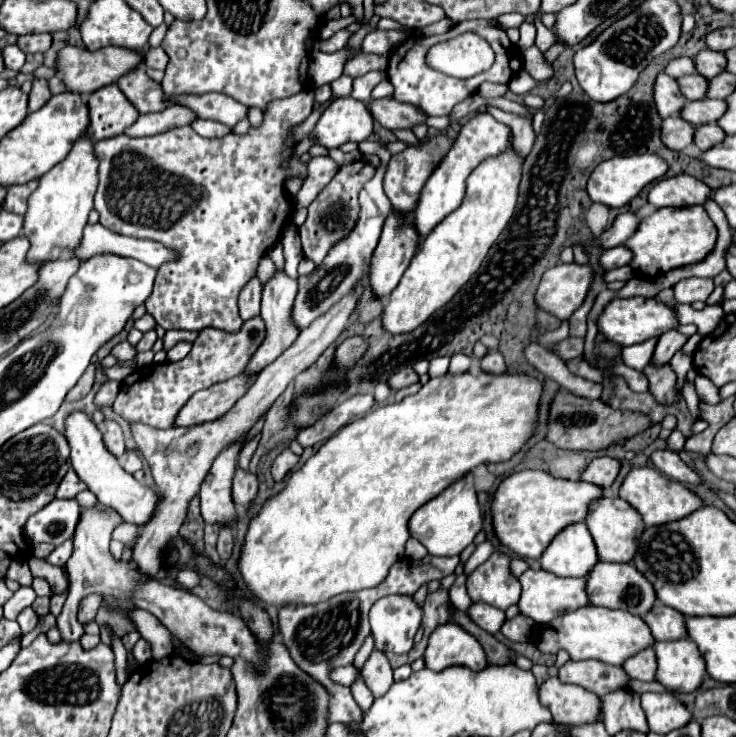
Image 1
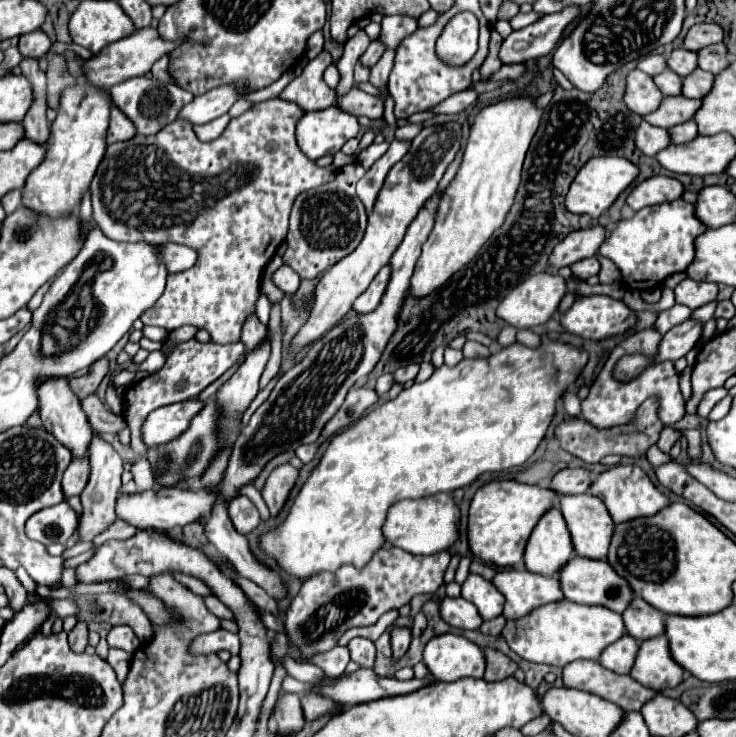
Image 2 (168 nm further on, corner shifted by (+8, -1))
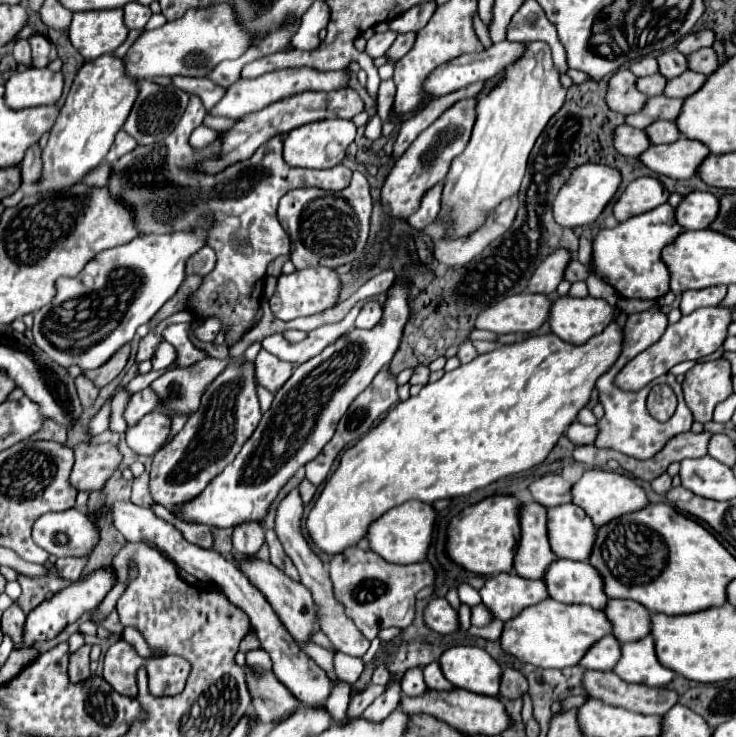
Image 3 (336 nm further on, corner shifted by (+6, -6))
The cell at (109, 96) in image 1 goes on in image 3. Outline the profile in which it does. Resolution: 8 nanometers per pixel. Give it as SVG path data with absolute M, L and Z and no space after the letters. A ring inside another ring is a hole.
M120 130L120 132L116 134L114 146L110 148L110 152L108 152L108 156L106 156L106 162L116 162L120 156L128 154L128 152L134 150L134 148L136 148L136 140L130 138L130 134L126 134L124 130Z

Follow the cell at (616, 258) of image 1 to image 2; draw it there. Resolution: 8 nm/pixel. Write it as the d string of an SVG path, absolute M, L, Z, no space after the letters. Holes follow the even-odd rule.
M588 257L588 259L582 259L582 261L574 263L570 269L572 269L572 273L574 273L578 279L584 279L584 281L586 281L588 277L598 275L598 271L600 271L600 263L598 263L596 257Z

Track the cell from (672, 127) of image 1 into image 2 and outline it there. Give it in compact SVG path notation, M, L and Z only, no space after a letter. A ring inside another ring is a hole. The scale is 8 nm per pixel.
M642 121L636 129L636 147L644 153L644 155L656 155L660 149L664 149L670 143L670 137L664 129L660 127L652 127L646 121Z

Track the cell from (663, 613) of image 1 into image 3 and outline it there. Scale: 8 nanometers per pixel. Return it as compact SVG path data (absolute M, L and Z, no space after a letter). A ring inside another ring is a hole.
M610 600L610 606L606 606L604 612L614 626L614 636L622 644L642 640L650 634L652 616L634 600Z

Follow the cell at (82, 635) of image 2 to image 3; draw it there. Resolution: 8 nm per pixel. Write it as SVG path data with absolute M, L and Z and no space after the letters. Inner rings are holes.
M84 644L82 648L78 648L74 654L70 654L70 666L68 666L68 674L74 682L86 680L92 672L90 672L90 644Z

